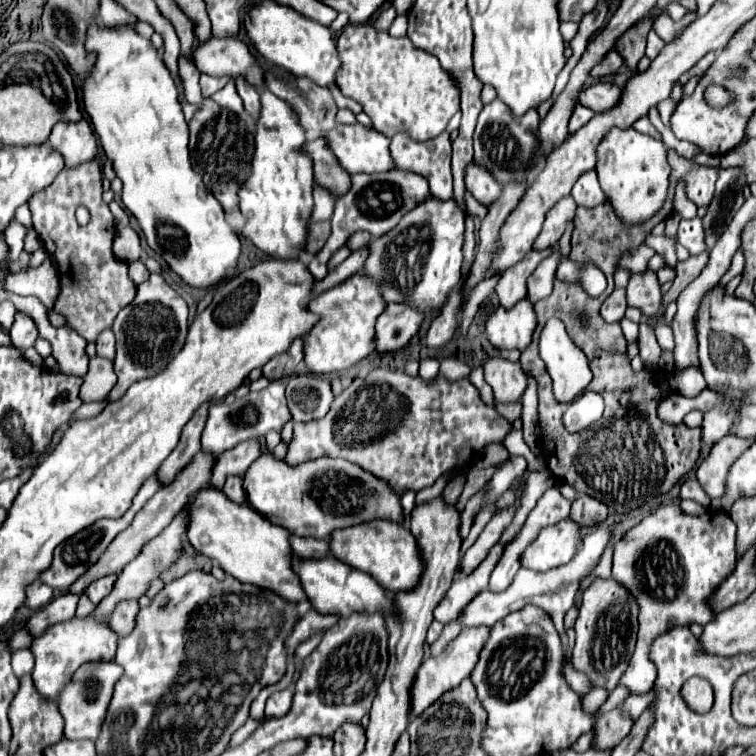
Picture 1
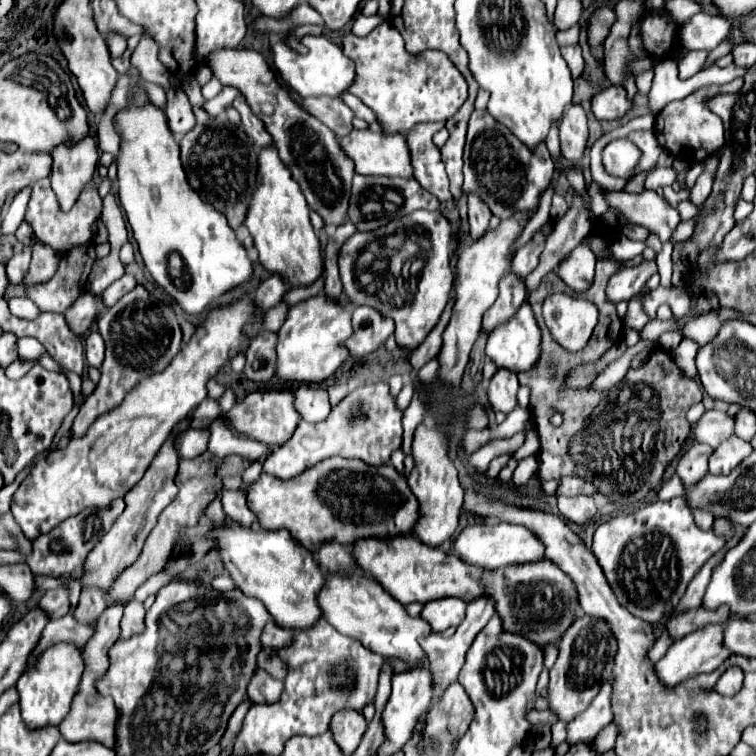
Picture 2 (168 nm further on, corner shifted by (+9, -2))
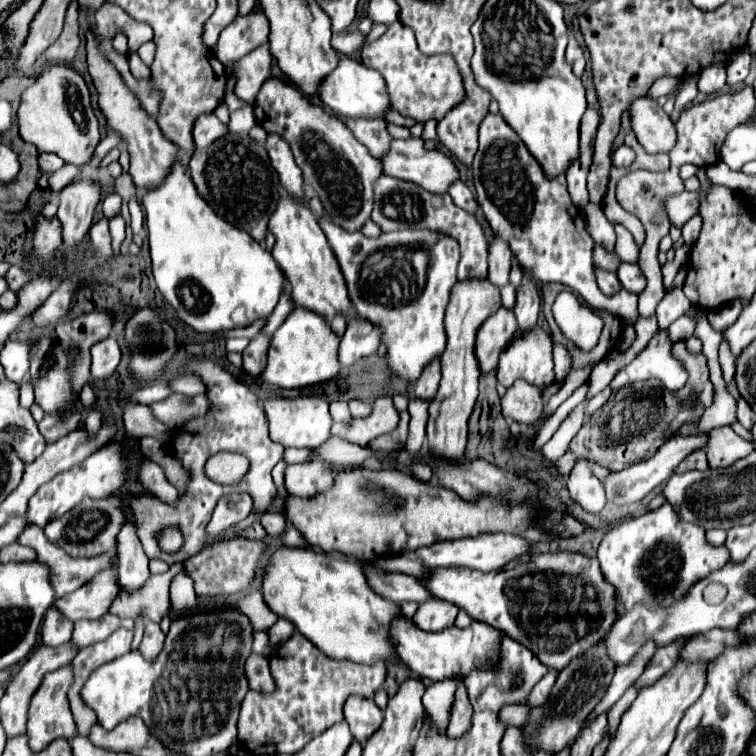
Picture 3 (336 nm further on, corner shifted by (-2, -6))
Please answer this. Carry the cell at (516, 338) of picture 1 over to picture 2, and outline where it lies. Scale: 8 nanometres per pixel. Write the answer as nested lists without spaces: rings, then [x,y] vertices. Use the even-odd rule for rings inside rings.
[[[523,303],[507,323],[501,323],[491,331],[485,353],[497,367],[525,371],[537,361],[539,343],[541,331],[529,303]]]

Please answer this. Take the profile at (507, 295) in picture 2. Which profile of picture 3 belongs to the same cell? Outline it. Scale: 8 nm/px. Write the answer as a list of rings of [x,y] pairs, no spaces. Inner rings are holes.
[[[500,307],[480,325],[474,345],[480,373],[490,373],[498,367],[498,357],[512,343],[514,335],[516,335],[514,311],[508,311],[504,307]]]

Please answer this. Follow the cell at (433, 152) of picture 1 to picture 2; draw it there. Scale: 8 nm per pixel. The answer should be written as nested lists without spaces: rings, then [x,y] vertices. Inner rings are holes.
[[[423,123],[421,127],[415,127],[413,133],[409,133],[407,137],[407,145],[411,151],[413,177],[425,191],[435,195],[441,203],[445,203],[451,199],[449,179],[441,161],[441,151],[431,141],[431,137],[441,127],[445,127],[445,123]]]

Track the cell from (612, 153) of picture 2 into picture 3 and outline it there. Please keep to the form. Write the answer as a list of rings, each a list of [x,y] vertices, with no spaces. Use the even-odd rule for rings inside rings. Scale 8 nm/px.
[[[620,145],[614,153],[612,153],[612,163],[614,163],[614,167],[630,167],[632,165],[632,161],[634,161],[634,151],[630,149],[630,147],[626,147],[626,145]]]

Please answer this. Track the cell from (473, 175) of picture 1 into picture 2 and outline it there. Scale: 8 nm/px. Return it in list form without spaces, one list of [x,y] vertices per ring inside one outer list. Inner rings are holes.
[[[467,193],[467,205],[469,205],[469,233],[473,239],[479,239],[489,227],[491,211],[477,193]]]

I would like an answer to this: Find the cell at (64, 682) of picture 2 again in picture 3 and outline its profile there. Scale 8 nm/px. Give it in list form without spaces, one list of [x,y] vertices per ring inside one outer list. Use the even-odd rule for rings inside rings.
[[[64,665],[52,673],[48,673],[42,681],[42,685],[36,689],[36,693],[32,695],[30,707],[28,707],[28,745],[34,753],[42,751],[46,745],[50,745],[54,739],[64,737],[70,739],[76,731],[76,723],[74,717],[70,713],[70,705],[68,705],[68,689],[72,685],[72,669],[70,665]]]

